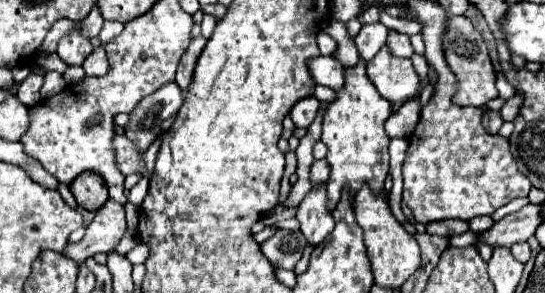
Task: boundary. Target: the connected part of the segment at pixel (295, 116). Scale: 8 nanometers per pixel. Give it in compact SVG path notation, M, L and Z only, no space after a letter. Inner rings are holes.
M306 97L298 105L294 105L294 109L290 111L294 125L296 127L308 127L310 121L314 121L314 117L318 113L318 105L320 105L320 101L316 97Z

